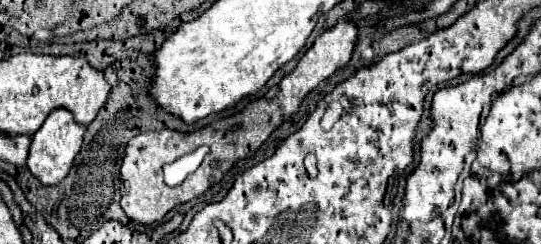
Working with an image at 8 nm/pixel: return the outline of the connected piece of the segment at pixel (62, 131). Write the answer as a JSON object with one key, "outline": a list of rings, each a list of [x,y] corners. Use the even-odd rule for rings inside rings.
{"outline":[[[54,109],[48,115],[48,119],[44,121],[44,125],[38,129],[38,133],[32,135],[30,155],[28,155],[28,169],[44,187],[58,185],[68,175],[68,171],[70,171],[72,163],[74,163],[74,157],[80,151],[84,131],[86,131],[86,127],[78,125],[70,111]]]}

